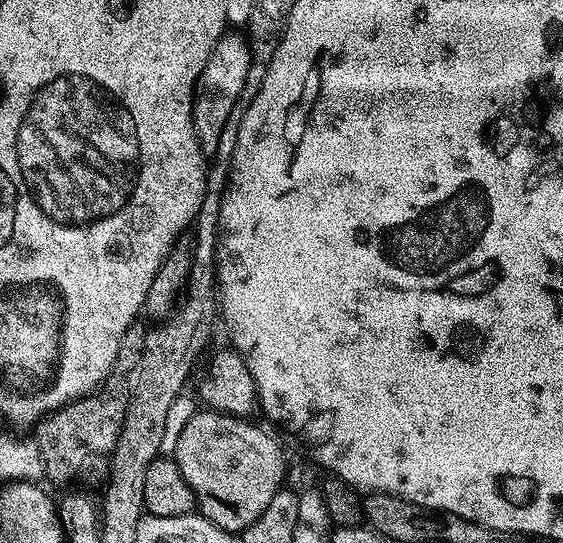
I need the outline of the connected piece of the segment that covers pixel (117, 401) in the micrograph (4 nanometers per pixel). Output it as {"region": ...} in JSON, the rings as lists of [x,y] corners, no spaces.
{"region":[[[111,372],[97,391],[71,401],[37,422],[36,440],[42,450],[42,472],[47,482],[70,485],[73,481],[83,481],[86,485],[94,485],[107,480],[110,455],[118,442],[130,398],[127,374],[118,372]]]}

